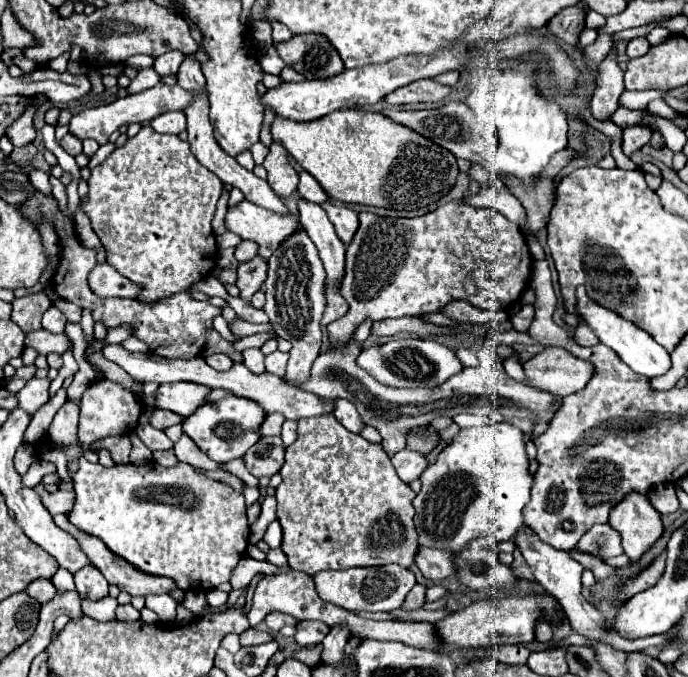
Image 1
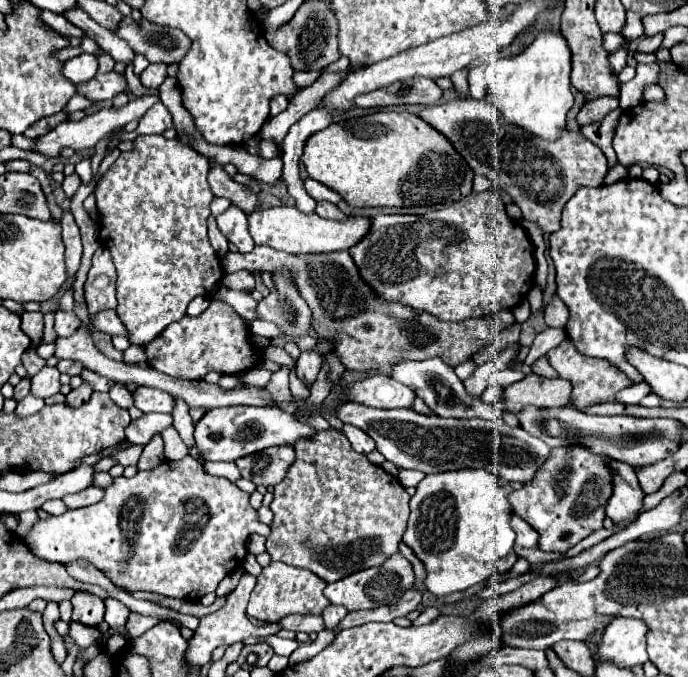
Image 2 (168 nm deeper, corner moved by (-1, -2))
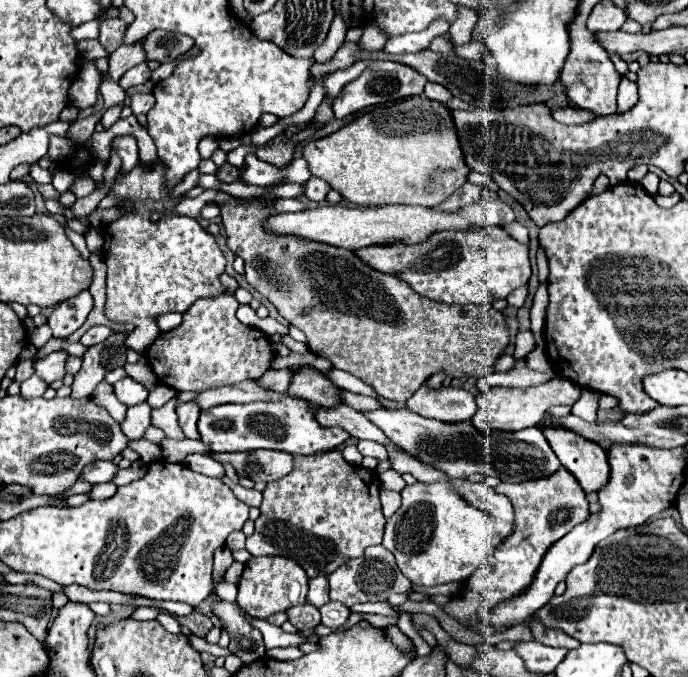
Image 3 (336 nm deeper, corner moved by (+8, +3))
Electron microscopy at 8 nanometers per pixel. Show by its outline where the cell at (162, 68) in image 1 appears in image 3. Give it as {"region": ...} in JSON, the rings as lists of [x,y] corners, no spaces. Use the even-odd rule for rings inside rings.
{"region":[[[139,64],[139,66],[127,70],[127,72],[121,76],[119,86],[121,86],[123,90],[129,90],[129,88],[133,88],[133,86],[145,84],[149,78],[151,78],[151,70],[147,68],[147,64]]]}

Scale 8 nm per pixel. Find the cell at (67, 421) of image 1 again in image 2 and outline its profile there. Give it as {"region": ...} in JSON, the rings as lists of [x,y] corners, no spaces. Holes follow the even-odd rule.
{"region":[[[82,383],[78,389],[72,389],[72,391],[66,395],[66,403],[68,403],[70,407],[80,407],[80,405],[84,405],[84,403],[90,399],[92,391],[94,391],[94,389],[92,389],[88,383]]]}

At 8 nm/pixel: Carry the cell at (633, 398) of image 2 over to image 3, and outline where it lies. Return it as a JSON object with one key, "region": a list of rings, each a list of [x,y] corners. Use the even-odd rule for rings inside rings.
{"region":[[[583,388],[581,390],[581,398],[573,404],[571,408],[571,414],[587,420],[587,422],[595,422],[597,418],[597,400],[599,400],[599,392],[593,392],[593,390],[587,390]]]}

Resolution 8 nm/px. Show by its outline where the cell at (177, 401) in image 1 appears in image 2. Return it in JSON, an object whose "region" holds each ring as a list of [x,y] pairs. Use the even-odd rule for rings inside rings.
{"region":[[[138,387],[134,391],[134,405],[144,413],[172,413],[174,399],[160,389]]]}

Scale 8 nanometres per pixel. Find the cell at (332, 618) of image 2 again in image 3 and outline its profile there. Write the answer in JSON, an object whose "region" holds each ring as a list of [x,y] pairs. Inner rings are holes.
{"region":[[[315,576],[315,578],[309,580],[307,602],[317,606],[317,608],[329,602],[329,588],[327,588],[327,578],[325,576]]]}

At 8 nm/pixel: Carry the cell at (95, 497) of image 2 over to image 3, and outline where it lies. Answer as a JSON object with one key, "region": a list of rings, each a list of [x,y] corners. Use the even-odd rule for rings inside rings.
{"region":[[[95,484],[93,490],[89,492],[89,496],[93,500],[105,500],[105,498],[111,498],[115,492],[117,492],[115,484]]]}

